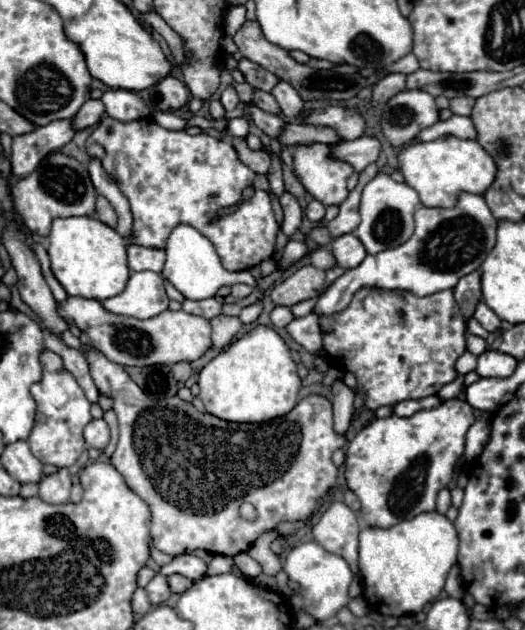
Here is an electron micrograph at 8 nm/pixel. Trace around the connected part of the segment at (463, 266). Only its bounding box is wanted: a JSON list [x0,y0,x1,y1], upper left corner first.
[314,193,496,317]

